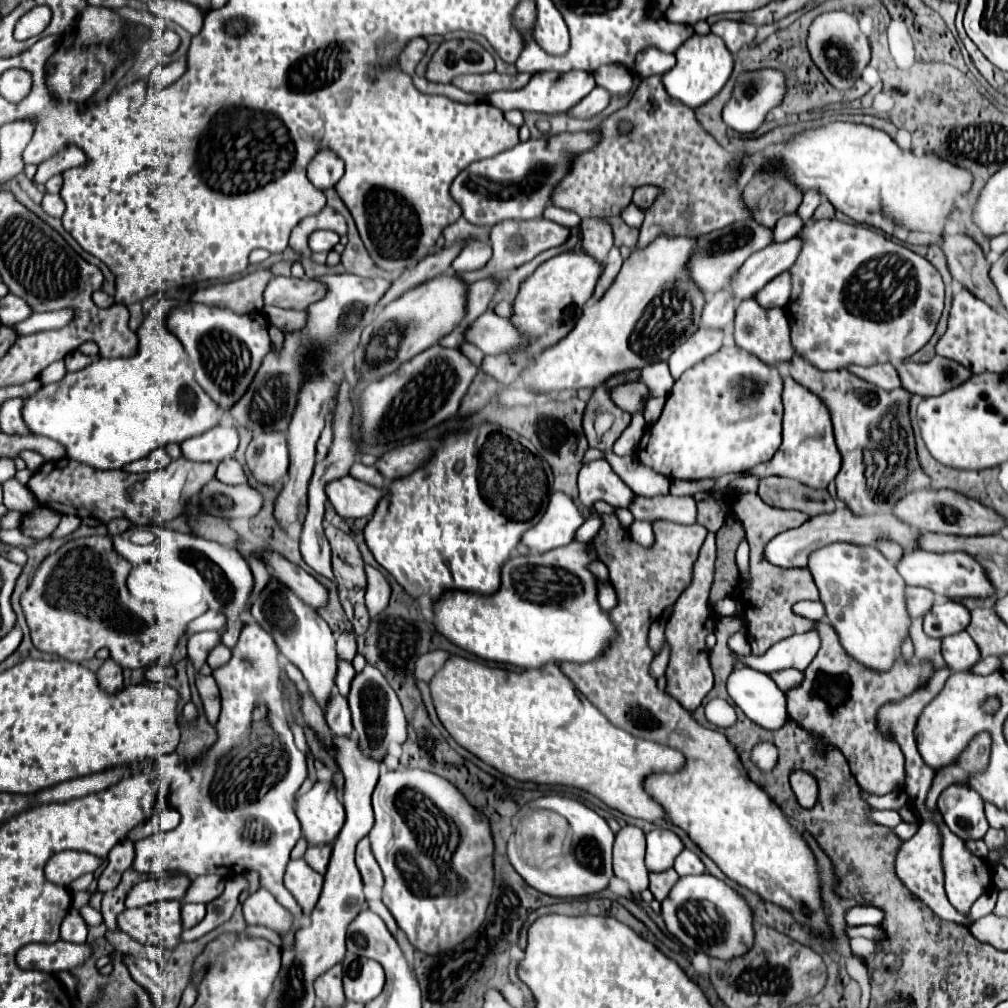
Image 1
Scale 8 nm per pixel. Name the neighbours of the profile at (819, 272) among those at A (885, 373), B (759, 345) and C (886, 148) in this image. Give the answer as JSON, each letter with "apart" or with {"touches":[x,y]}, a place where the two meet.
{"A":{"touches":[872,365]},"B":{"touches":[789,331]},"C":{"touches":[890,236]}}

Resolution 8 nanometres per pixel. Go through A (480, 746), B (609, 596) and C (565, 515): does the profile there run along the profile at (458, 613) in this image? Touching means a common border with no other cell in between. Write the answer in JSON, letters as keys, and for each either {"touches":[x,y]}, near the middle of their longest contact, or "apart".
{"A":{"touches":[538,669]},"B":{"touches":[597,598]},"C":{"touches":[550,549]}}

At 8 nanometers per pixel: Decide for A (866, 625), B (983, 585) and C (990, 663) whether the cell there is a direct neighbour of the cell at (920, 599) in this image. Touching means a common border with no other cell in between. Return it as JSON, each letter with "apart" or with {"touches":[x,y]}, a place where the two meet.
{"A":{"touches":[904,599]},"B":{"touches":[923,587]},"C":"apart"}

